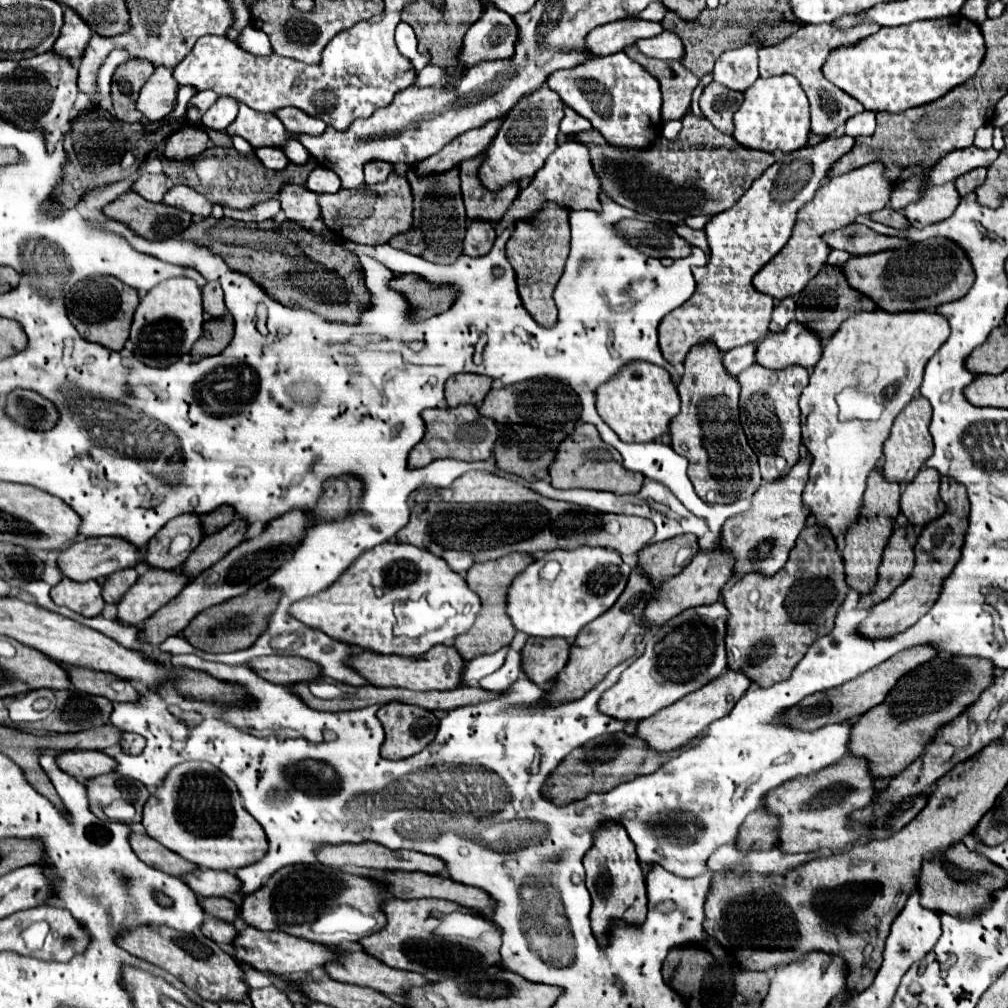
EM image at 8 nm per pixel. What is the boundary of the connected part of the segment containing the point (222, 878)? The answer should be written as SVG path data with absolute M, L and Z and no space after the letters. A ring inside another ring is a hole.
M196 869L182 875L182 881L202 897L224 897L226 893L236 893L240 881L228 871L212 871L212 869Z

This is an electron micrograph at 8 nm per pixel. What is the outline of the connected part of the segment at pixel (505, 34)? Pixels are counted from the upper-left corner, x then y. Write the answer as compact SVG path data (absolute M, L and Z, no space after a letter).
M488 7L482 17L466 31L458 53L460 67L472 67L482 61L510 59L516 41L516 23L510 15Z

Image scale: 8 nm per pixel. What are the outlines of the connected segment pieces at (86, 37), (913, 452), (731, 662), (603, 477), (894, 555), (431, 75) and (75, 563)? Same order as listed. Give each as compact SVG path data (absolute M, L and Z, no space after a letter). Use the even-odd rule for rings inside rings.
M64 7L64 25L62 25L60 37L56 39L52 51L68 59L74 67L78 67L90 39L92 39L90 27L72 9Z
M924 397L912 399L908 407L896 417L896 423L892 425L892 435L884 443L884 465L882 465L882 475L886 481L896 481L896 483L910 483L920 467L928 461L932 455L932 437L928 431L932 407L928 407L928 401Z
M816 525L804 527L790 551L788 563L772 579L748 575L724 589L722 601L730 613L726 625L728 669L748 675L760 687L788 679L792 667L804 657L804 651L818 637L832 631L836 609L848 591L844 563L832 537Z
M588 423L576 425L574 433L560 443L556 451L556 459L552 461L548 471L552 477L552 487L556 489L578 487L578 489L594 489L594 491L610 491L616 495L628 495L628 493L636 493L644 483L640 475L632 471L624 471L620 453L614 447L608 447L600 439L600 435L596 435L596 427Z
M914 525L898 527L892 533L890 543L882 557L882 565L878 569L880 575L874 591L866 597L860 597L860 603L864 603L864 609L888 599L894 593L894 589L910 577L914 569L916 539L918 539L918 531L914 529Z
M428 65L426 69L422 69L420 73L418 73L418 83L420 85L436 85L436 83L444 83L444 79L446 79L446 75L448 75L448 71L444 71L444 67L436 67L436 65Z
M92 537L92 539L82 539L76 541L74 545L70 545L68 549L58 553L58 569L62 571L64 577L72 579L72 581L90 581L90 579L98 579L98 577L106 577L114 571L122 571L128 567L134 567L140 559L140 553L136 551L136 547L124 543L122 539L110 539L110 537Z

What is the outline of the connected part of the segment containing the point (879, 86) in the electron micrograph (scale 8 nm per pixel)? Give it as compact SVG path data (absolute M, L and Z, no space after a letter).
M962 15L932 19L932 21L912 21L900 27L880 27L876 35L856 41L854 45L840 45L830 51L822 73L838 89L846 91L850 97L860 101L868 111L888 111L902 113L906 109L926 105L934 99L940 99L950 89L968 81L980 67L984 59L984 37L980 27Z

